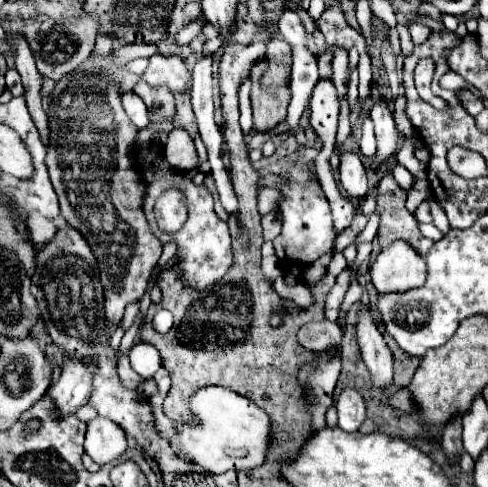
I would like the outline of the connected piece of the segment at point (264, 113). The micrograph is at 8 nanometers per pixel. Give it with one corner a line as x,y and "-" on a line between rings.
253,82
251,102
253,102
253,130
257,132
273,132
287,118
287,104
291,92
283,88
283,92
271,94
261,84

